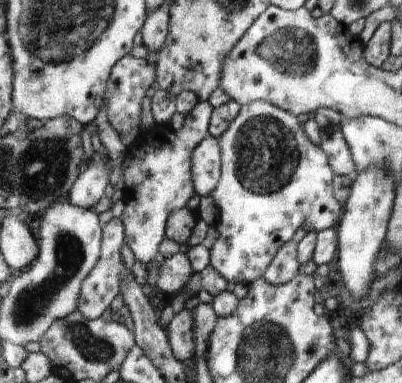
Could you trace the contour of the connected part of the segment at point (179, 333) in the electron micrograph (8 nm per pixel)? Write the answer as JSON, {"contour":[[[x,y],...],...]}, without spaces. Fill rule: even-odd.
{"contour":[[[182,309],[180,313],[174,315],[166,329],[168,342],[172,347],[172,353],[178,361],[187,365],[194,355],[194,311],[191,309]]]}

